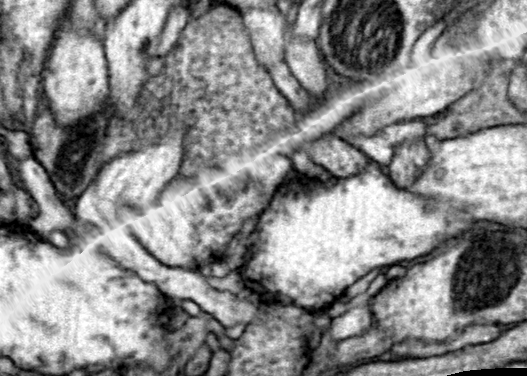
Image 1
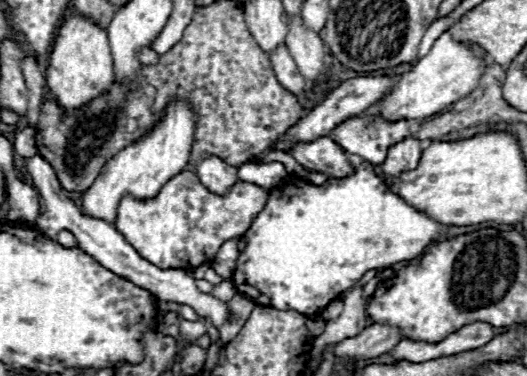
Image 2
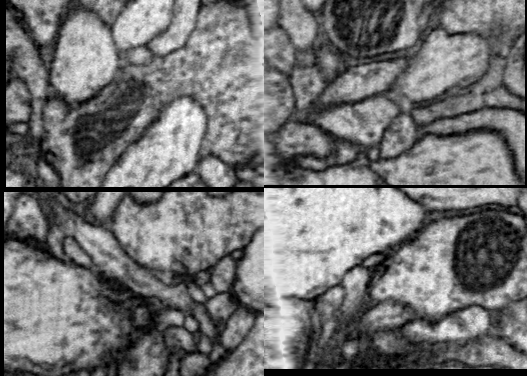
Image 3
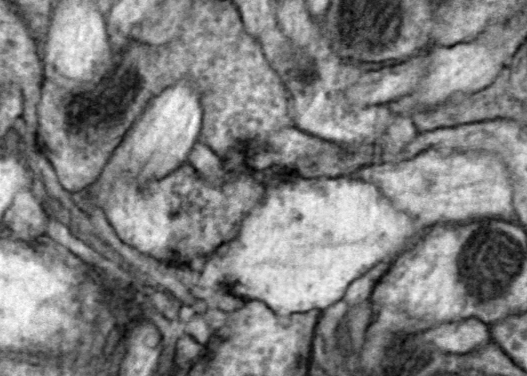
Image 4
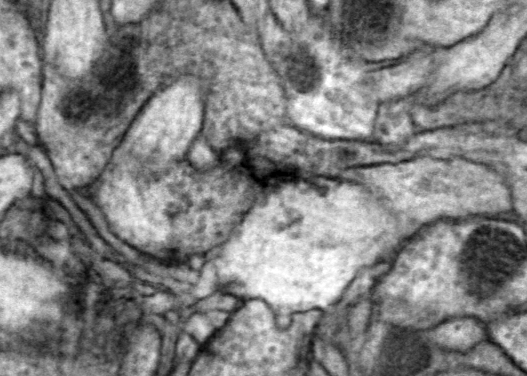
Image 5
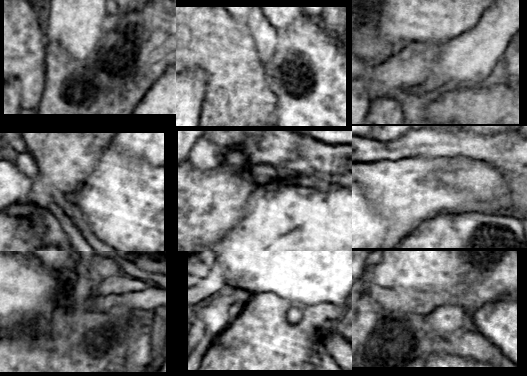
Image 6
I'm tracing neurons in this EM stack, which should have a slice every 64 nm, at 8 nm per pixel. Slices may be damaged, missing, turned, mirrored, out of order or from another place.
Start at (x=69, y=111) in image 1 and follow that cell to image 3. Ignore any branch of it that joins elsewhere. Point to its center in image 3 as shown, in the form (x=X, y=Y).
(x=86, y=59)

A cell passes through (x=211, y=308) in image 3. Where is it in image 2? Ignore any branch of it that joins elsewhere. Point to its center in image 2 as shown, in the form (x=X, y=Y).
(x=225, y=292)

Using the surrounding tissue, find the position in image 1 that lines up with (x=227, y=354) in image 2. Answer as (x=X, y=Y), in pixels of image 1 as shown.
(x=233, y=351)

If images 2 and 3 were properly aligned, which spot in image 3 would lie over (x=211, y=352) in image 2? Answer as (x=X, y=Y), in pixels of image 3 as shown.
(x=214, y=362)

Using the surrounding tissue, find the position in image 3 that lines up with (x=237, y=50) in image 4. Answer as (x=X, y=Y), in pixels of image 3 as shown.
(x=244, y=56)

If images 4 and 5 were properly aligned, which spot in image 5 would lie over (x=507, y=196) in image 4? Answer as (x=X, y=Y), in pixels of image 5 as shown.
(x=507, y=196)

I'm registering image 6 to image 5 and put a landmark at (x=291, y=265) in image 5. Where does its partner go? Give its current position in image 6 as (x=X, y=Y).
(x=303, y=259)

